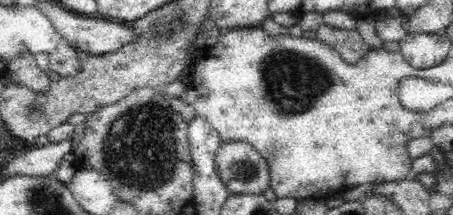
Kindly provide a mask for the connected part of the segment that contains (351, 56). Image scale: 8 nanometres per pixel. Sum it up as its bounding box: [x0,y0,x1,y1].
[315,24,371,64]

